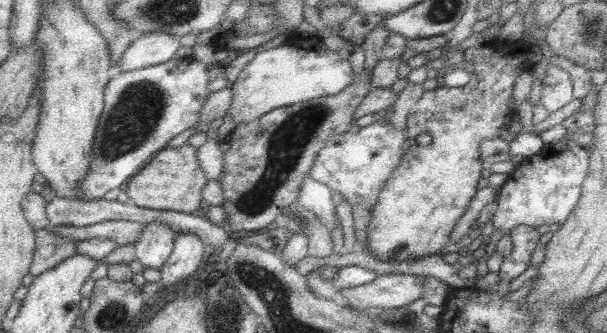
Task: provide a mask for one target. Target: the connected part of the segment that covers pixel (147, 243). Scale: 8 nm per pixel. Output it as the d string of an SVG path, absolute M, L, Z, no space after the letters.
M163 222L144 225L135 242L135 257L146 268L160 270L172 254L175 230Z

